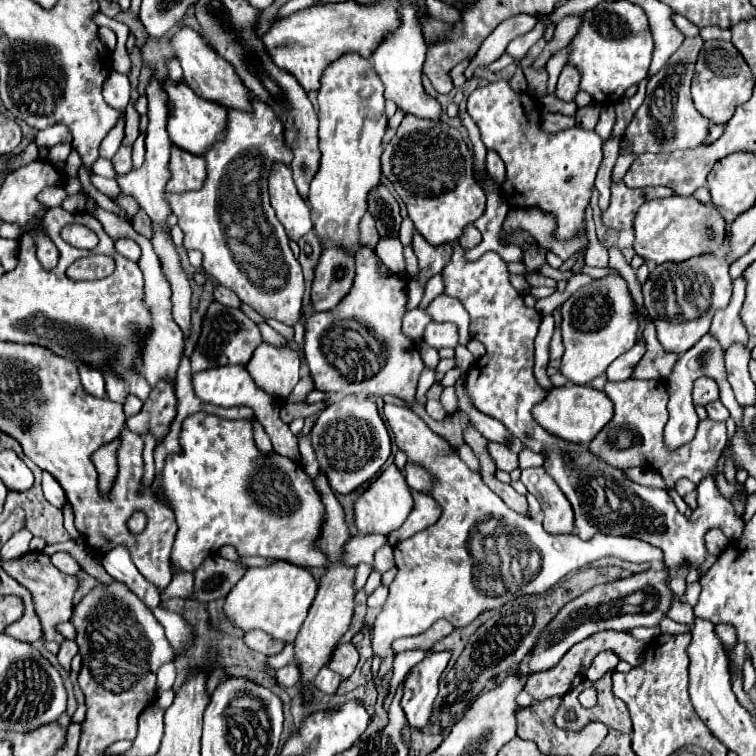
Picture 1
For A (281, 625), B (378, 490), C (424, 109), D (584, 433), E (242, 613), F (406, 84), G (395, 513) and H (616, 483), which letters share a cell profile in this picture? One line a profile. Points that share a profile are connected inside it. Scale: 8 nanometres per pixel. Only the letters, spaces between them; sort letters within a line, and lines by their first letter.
A E
B G
C F
D
H

